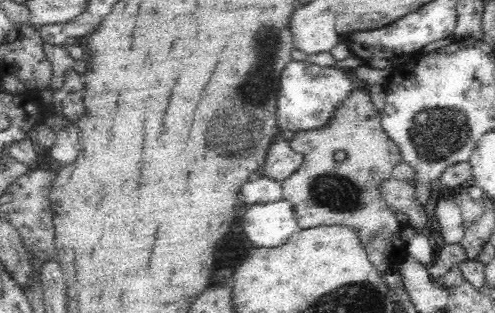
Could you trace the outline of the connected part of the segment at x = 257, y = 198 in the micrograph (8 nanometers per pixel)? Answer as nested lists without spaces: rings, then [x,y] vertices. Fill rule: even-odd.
[[[254,173],[252,178],[242,186],[240,194],[248,206],[271,204],[283,198],[282,185],[262,173]]]

